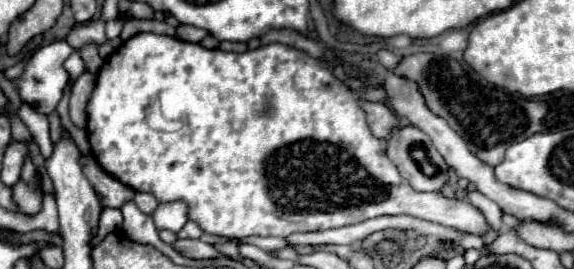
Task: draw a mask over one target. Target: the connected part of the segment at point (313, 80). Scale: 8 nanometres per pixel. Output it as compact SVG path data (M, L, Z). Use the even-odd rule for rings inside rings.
M138 33L138 35L134 35L132 39L128 39L122 47L118 47L118 49L104 61L104 65L102 65L102 69L100 69L100 73L98 73L98 79L96 79L96 89L94 89L94 93L92 93L92 97L90 97L90 103L88 103L88 127L86 127L86 133L88 133L90 147L92 147L92 155L96 157L98 165L100 165L106 173L110 173L112 177L116 177L116 179L122 181L124 185L132 187L134 191L140 191L140 193L152 193L152 195L158 199L158 203L170 203L170 201L180 201L180 199L184 199L184 203L188 205L188 217L190 217L194 223L198 223L202 231L212 233L212 235L238 237L238 239L242 239L242 237L250 237L250 235L260 235L260 237L288 237L290 233L298 233L298 231L308 233L308 231L318 231L318 229L332 229L332 227L354 225L354 223L362 223L362 221L366 221L366 219L378 217L378 215L412 215L412 217L426 219L426 221L432 221L432 223L440 223L440 225L444 225L444 227L452 227L452 229L458 229L458 231L462 231L462 233L472 233L472 235L486 235L486 233L490 231L490 223L486 221L484 213L482 213L480 209L476 209L470 201L448 199L448 197L444 197L440 191L416 193L416 191L408 185L408 181L404 181L404 179L400 177L396 165L392 165L392 161L388 161L388 157L386 157L386 149L384 149L384 141L382 141L382 139L376 139L376 137L370 133L368 123L366 123L366 113L362 111L362 107L360 107L360 103L358 103L358 97L356 97L348 87L344 87L342 81L338 81L338 79L334 77L334 73L330 71L330 67L328 67L322 59L314 59L314 57L310 57L308 53L304 53L304 51L300 51L300 49L294 49L294 47L290 47L290 45L272 43L272 45L268 45L268 47L260 47L260 49L256 49L256 51L226 53L226 51L220 51L220 49L206 49L206 47L202 47L202 45L198 45L198 43L186 43L186 41L180 41L180 39L176 39L176 37L168 37L168 35L158 35L158 33ZM156 97L158 97L158 105L160 105L162 117L168 119L168 121L178 121L178 123L180 123L180 127L178 127L176 131L160 131L160 129L154 129L154 127L150 125L150 121L148 121L148 119L150 119L150 105L156 103Z

